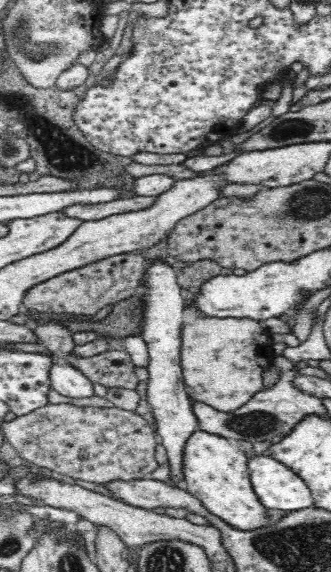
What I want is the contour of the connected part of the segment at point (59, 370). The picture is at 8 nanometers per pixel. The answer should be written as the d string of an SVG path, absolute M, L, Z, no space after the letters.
M56 362L49 368L51 386L60 394L72 398L88 398L95 394L93 382L74 365Z

